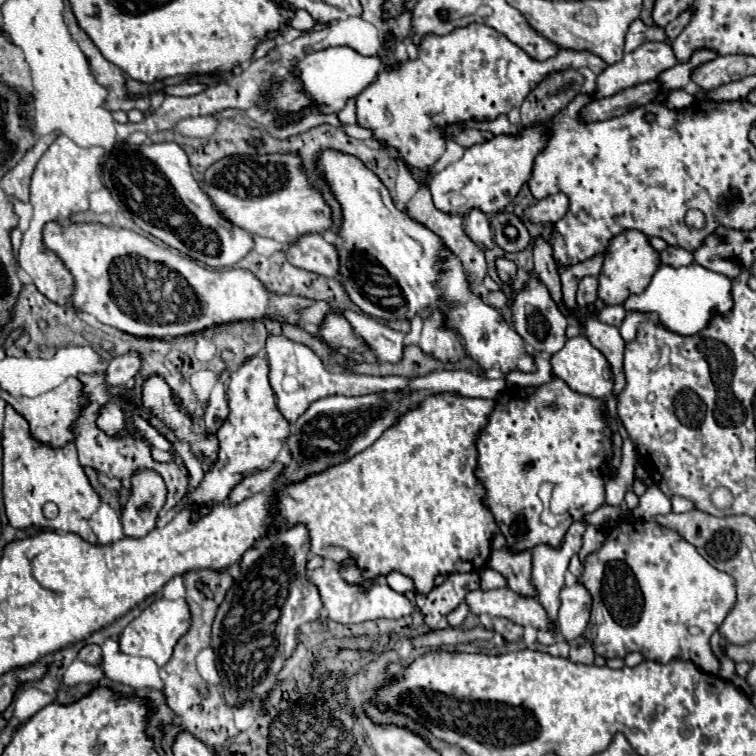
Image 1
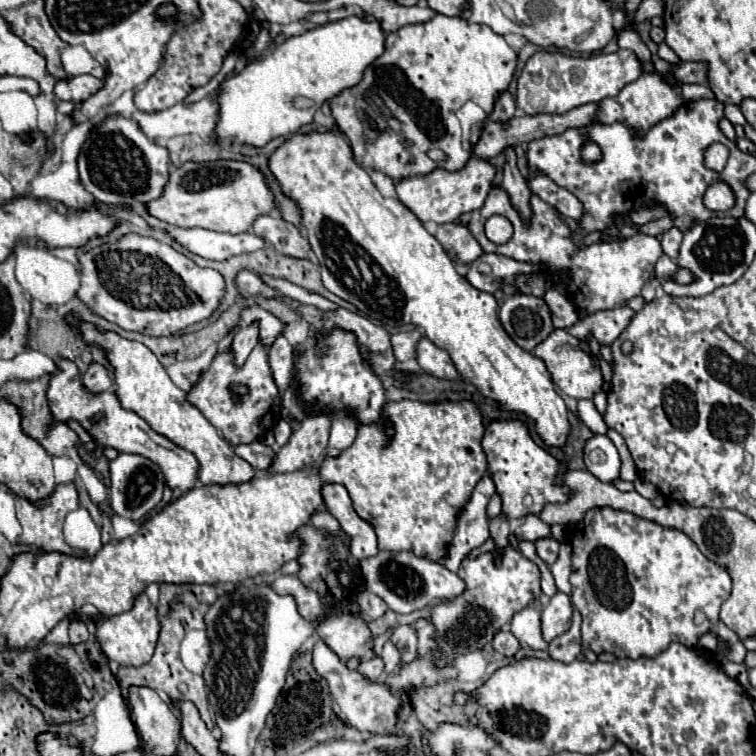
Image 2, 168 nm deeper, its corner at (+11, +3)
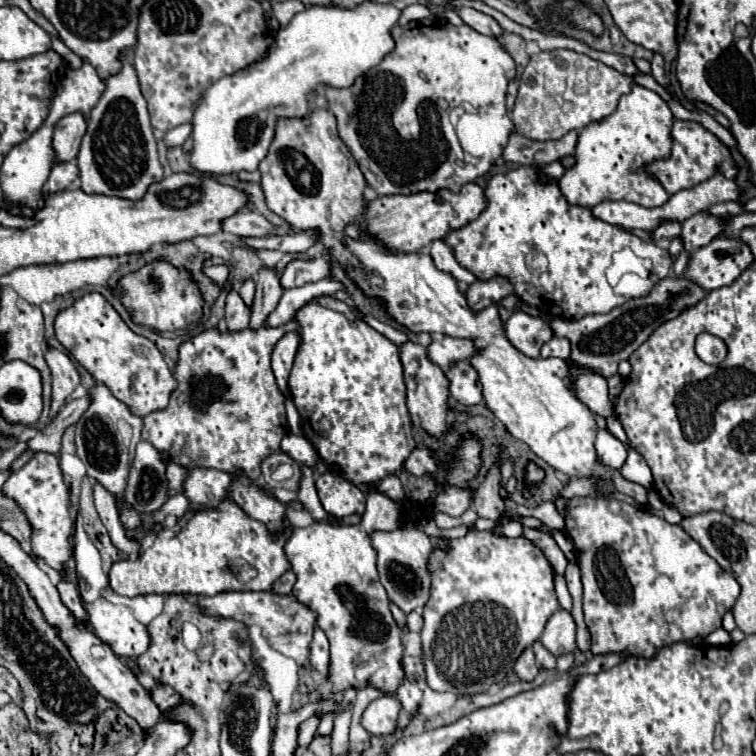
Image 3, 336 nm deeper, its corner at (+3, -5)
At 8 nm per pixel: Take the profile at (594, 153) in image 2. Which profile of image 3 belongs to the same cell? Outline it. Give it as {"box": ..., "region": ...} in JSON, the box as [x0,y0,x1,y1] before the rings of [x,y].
{"box":[559,84,673,208],"region":[[[633,84],[631,94],[621,96],[613,116],[593,122],[579,130],[579,152],[575,148],[575,166],[563,174],[559,180],[559,190],[569,204],[591,208],[605,200],[627,200],[641,204],[645,208],[663,206],[669,194],[653,176],[649,176],[643,166],[665,158],[671,152],[671,126],[673,114],[665,100],[639,84]]]}

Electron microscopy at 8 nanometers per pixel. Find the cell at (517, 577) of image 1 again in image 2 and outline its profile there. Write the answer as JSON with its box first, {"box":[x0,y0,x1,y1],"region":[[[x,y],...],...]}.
{"box":[489,514,511,548],"region":[[[501,514],[489,520],[489,530],[491,530],[491,536],[497,542],[497,548],[503,548],[503,546],[509,544],[509,538],[507,538],[509,532],[511,532],[509,526],[511,526],[509,520],[505,520],[505,516],[501,516]]]}

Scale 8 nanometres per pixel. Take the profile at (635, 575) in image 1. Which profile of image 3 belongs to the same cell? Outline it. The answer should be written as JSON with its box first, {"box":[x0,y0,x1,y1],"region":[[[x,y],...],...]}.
{"box":[565,496,741,658],"region":[[[593,496],[571,498],[565,524],[581,568],[583,614],[591,632],[591,652],[597,656],[623,654],[627,658],[655,658],[669,644],[707,638],[707,634],[721,626],[721,618],[741,594],[741,586],[733,574],[719,568],[681,526],[673,526],[661,516],[647,514],[631,504]]]}

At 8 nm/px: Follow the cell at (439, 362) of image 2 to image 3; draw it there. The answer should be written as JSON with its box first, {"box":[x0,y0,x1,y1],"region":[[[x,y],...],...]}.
{"box":[445,360,481,406],"region":[[[467,360],[455,362],[445,370],[445,378],[449,380],[449,394],[457,398],[465,406],[479,404],[481,398],[481,382],[477,380],[477,372],[473,372]]]}

